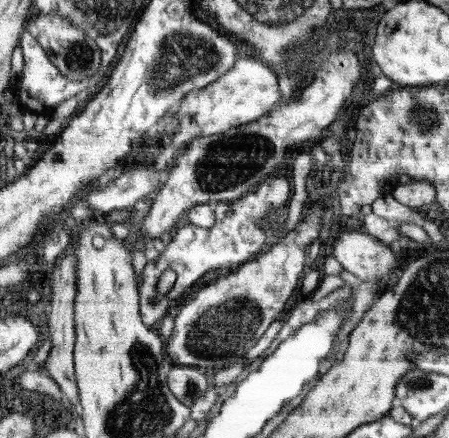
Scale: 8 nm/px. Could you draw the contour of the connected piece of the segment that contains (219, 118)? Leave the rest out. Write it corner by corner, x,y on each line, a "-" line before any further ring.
241,55
238,62
234,64
234,68
229,72
226,72
221,79
208,85
207,88
191,91
184,99
181,100
178,104
179,106
176,107
177,110
174,112
174,118
176,118
176,122
178,122
176,132
179,131
179,125
180,122
182,122
182,118
186,118
186,116
188,116
188,118
192,118
192,120
196,122
196,126
198,126
197,139
206,138
206,136
212,136
215,134
222,134
222,132
226,132
226,130
239,127
256,119
262,118
262,116
268,113
266,112
266,110
268,110
268,106
270,106
270,111
272,111
272,106
276,107
276,105
280,105
276,104
278,100
280,100
280,86
278,86
276,76
272,74
272,70
268,72
268,66
264,66
264,62
259,60
256,56
247,57

